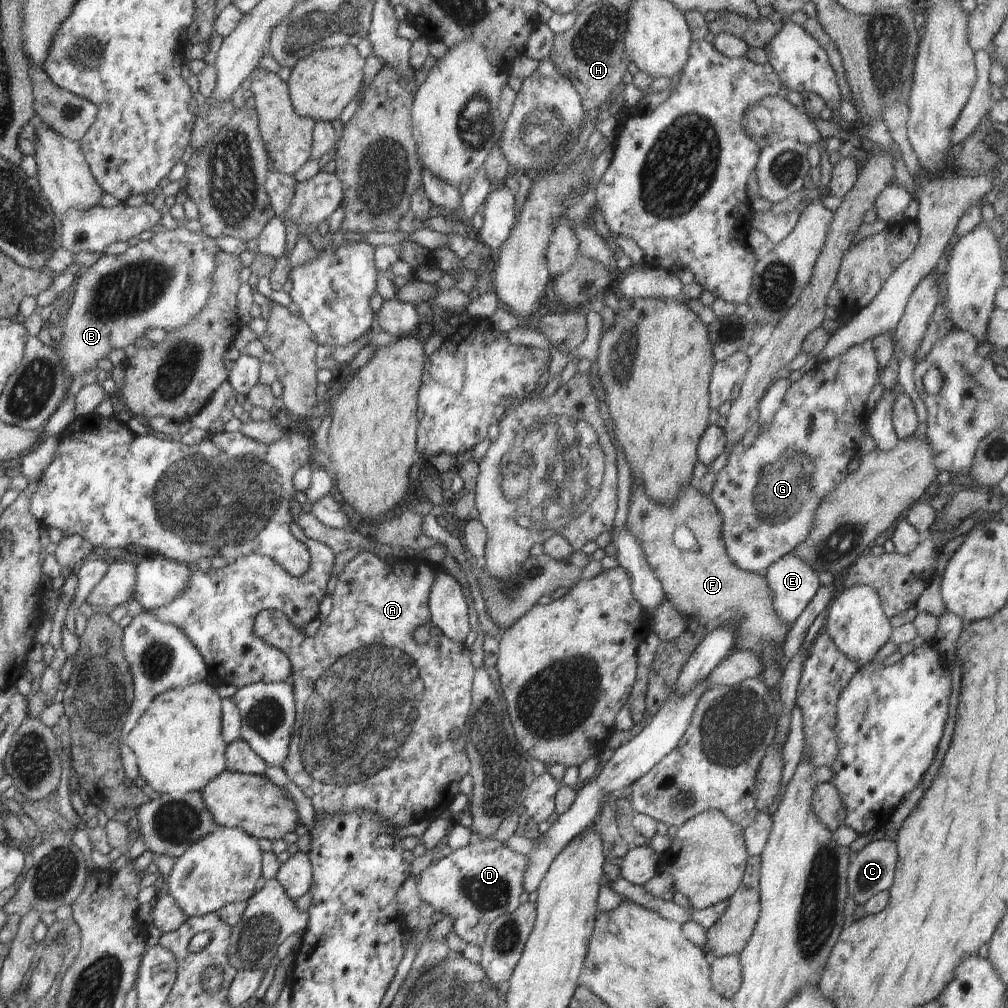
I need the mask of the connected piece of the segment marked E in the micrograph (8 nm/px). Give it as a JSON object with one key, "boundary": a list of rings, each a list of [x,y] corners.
{"boundary":[[[789,553],[773,562],[764,575],[774,596],[774,612],[790,628],[816,596],[818,574],[802,558]]]}

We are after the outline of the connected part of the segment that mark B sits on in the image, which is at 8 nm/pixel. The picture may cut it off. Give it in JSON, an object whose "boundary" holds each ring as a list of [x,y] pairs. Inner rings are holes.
{"boundary":[[[186,228],[158,231],[150,240],[140,241],[119,255],[102,255],[88,268],[84,268],[76,281],[76,292],[70,309],[64,320],[62,339],[53,343],[58,360],[64,366],[64,372],[71,379],[90,370],[98,370],[98,362],[107,358],[112,350],[124,350],[130,344],[142,341],[142,334],[150,328],[160,328],[174,332],[190,324],[196,314],[208,302],[212,280],[216,272],[216,254],[221,250],[216,240],[206,236],[203,231],[194,233]]]}

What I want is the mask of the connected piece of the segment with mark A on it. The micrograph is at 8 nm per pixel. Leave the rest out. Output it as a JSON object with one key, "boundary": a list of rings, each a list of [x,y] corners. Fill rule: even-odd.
{"boundary":[[[360,551],[337,576],[336,588],[332,593],[332,609],[328,617],[312,637],[306,637],[300,632],[289,618],[277,610],[261,610],[254,620],[254,634],[266,644],[283,652],[292,664],[290,682],[294,688],[296,698],[296,722],[292,728],[288,756],[282,764],[284,774],[290,782],[294,782],[312,802],[315,812],[318,814],[346,814],[352,810],[364,810],[374,812],[382,818],[382,822],[394,824],[394,826],[410,826],[420,820],[430,820],[430,816],[440,810],[440,806],[448,810],[448,805],[460,793],[460,780],[469,774],[471,764],[465,752],[465,738],[463,735],[466,718],[470,712],[472,702],[473,678],[475,668],[470,661],[470,650],[464,644],[458,644],[450,640],[439,628],[430,629],[430,639],[426,643],[418,643],[412,634],[416,628],[428,624],[431,620],[431,612],[428,606],[430,588],[434,584],[437,564],[415,557],[397,559],[394,564],[388,564],[371,551]],[[456,730],[458,738],[452,742],[450,734]]]}

